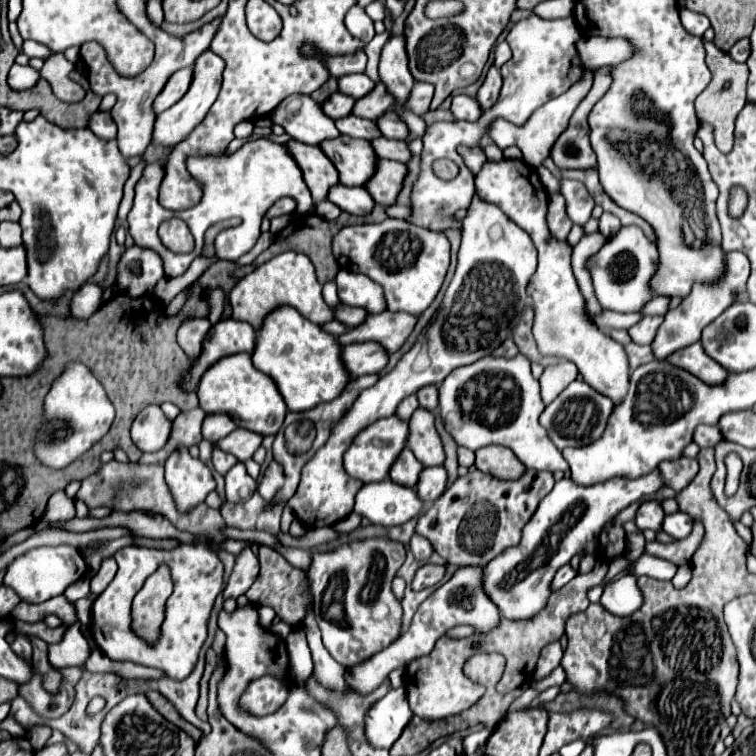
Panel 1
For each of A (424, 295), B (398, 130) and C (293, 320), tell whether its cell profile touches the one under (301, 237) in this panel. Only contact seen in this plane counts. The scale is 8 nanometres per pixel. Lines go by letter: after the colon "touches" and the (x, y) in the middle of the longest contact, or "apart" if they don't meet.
A: touches (340, 230)
B: apart
C: apart

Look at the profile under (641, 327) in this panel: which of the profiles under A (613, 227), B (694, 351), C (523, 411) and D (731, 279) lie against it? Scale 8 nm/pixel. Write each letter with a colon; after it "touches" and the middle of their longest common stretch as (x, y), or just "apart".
A: apart
B: apart
C: apart
D: touches (657, 330)

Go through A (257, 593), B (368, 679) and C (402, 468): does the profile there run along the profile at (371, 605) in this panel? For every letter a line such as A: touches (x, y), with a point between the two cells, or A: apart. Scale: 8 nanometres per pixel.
A: touches (307, 589)
B: touches (374, 654)
C: apart

